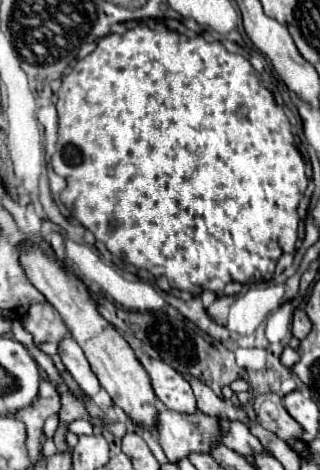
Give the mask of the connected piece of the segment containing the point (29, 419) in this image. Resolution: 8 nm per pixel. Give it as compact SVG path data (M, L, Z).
M41 379L37 399L29 407L23 407L23 409L17 411L17 417L25 423L27 437L31 441L39 439L39 435L43 433L45 419L51 417L51 415L57 415L59 407L61 407L61 401L59 401L59 395L57 395L55 387L49 381Z

